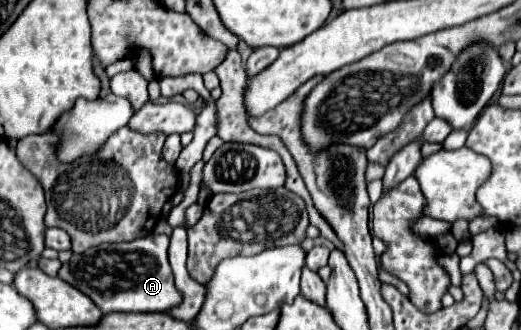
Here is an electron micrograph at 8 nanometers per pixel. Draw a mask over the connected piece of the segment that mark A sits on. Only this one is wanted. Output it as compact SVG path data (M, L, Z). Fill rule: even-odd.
M149 234L133 242L95 246L83 254L73 254L57 272L61 280L87 294L103 314L111 312L165 312L181 302L175 290L171 266L167 262L167 234Z

